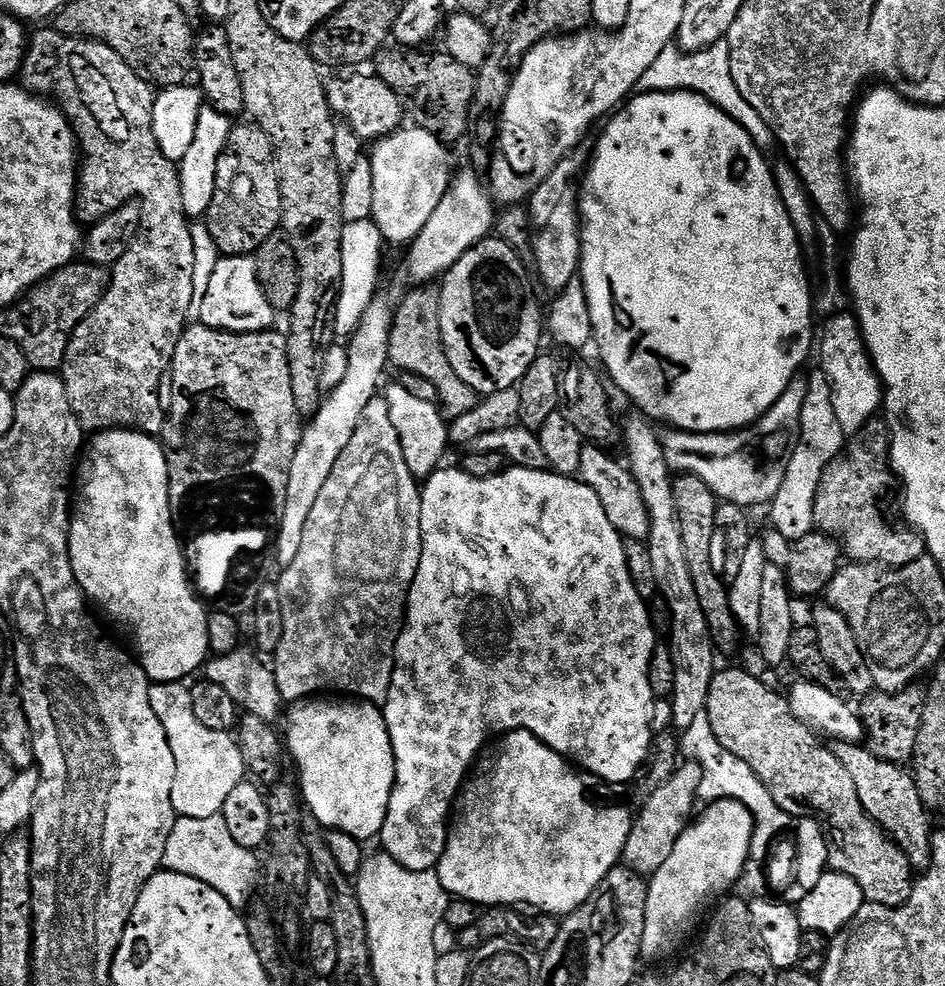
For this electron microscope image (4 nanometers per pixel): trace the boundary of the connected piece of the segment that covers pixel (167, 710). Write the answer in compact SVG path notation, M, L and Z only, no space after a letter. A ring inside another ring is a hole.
M183 683L157 684L150 687L150 706L158 714L158 722L166 730L170 742L170 751L174 754L174 790L172 805L177 817L186 819L210 818L224 811L226 798L230 790L244 779L244 756L236 737L232 732L210 730L194 718L192 693ZM244 755L244 756L243 756Z

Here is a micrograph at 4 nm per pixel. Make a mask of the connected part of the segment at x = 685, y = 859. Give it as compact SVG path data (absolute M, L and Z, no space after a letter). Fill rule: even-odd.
M714 800L705 808L708 809L701 816L699 813L680 835L670 858L666 858L666 862L662 862L660 869L650 877L642 938L645 957L666 955L668 940L660 936L660 932L667 928L684 932L694 927L700 915L704 911L707 913L713 901L729 891L727 888L743 874L744 867L750 864L753 825L750 810L746 810L746 806L737 800ZM672 868L680 868L676 872L680 879L680 892L672 892Z

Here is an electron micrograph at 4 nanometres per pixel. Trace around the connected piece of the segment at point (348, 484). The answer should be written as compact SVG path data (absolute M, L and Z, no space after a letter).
M382 398L371 400L360 419L354 438L350 438L350 446L342 450L338 462L334 462L334 470L330 470L330 478L326 478L326 486L318 493L318 499L310 510L310 518L306 518L306 531L302 533L302 546L298 550L294 562L279 574L278 587L282 602L282 640L274 653L274 671L281 701L295 702L317 694L347 694L367 703L383 706L390 694L392 671L396 668L396 643L400 637L400 629L404 627L408 592L412 589L414 578L418 574L418 562L422 558L422 506L420 505L421 485L417 477L410 474L406 466L406 458L402 454L402 446L398 442L398 430L390 422L388 404Z

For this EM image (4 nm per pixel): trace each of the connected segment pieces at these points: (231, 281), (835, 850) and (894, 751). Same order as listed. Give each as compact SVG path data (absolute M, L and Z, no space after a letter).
M220 256L210 277L206 296L198 307L199 323L223 332L266 332L278 319L275 308L266 302L262 286L258 282L256 262L252 256Z
M728 668L725 672L720 670L713 675L704 711L708 713L714 738L718 738L718 742L722 742L722 746L726 746L730 754L742 758L742 762L746 762L746 766L750 766L750 770L758 774L782 811L787 812L789 817L811 818L822 825L828 838L831 871L854 878L854 882L862 886L862 894L869 904L901 908L907 902L914 880L912 863L902 849L868 817L862 801L858 799L858 789L854 787L850 774L846 774L846 766L838 762L831 747L823 748L820 745L821 737L813 729L794 715L788 705L787 695L779 696L770 685L763 684L758 677L751 676L740 668Z
M917 682L900 692L884 692L875 688L859 701L858 715L866 729L866 746L878 758L898 765L911 761L918 742L918 730L922 726L922 710L928 697L925 687L921 686Z

